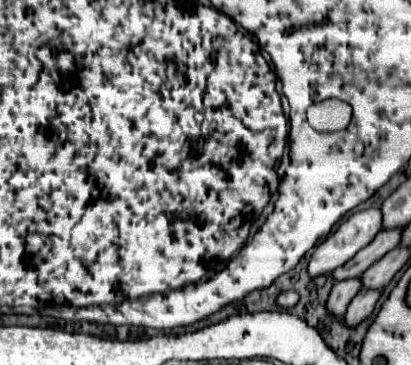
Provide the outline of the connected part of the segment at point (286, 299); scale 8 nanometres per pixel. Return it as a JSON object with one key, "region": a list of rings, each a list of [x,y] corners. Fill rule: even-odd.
{"region":[[[282,291],[280,295],[278,295],[278,299],[276,299],[276,303],[280,305],[280,307],[284,307],[284,309],[288,309],[288,307],[294,307],[296,303],[298,303],[298,299],[300,299],[300,295],[296,293],[296,291]]]}

